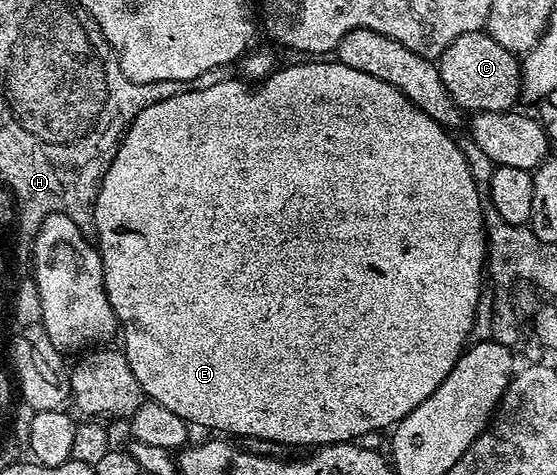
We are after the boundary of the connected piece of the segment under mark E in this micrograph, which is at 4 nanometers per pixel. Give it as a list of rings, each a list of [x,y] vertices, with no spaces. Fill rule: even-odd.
[[[326,62],[287,63],[286,68],[279,67],[257,86],[251,86],[241,79],[238,81],[223,78],[216,86],[208,86],[208,90],[192,90],[176,94],[176,98],[164,98],[164,102],[148,106],[148,110],[144,110],[126,129],[126,134],[116,150],[116,158],[112,158],[112,166],[108,166],[104,174],[94,203],[94,231],[96,247],[102,253],[104,286],[108,302],[118,315],[119,325],[124,332],[126,328],[124,351],[128,358],[128,366],[132,366],[132,374],[136,374],[136,382],[140,382],[143,393],[149,399],[160,402],[160,406],[172,410],[172,414],[180,414],[180,418],[184,418],[187,424],[191,426],[199,424],[202,428],[211,428],[214,431],[211,433],[214,434],[268,440],[274,446],[278,444],[321,446],[354,442],[362,438],[358,436],[378,432],[381,428],[393,429],[394,425],[400,423],[405,416],[412,414],[412,410],[416,410],[416,406],[420,406],[424,398],[432,395],[436,386],[444,382],[444,378],[448,378],[452,366],[456,366],[471,339],[469,336],[474,328],[474,315],[478,312],[478,299],[482,296],[482,280],[484,284],[486,226],[482,218],[484,202],[477,192],[472,174],[469,173],[468,162],[457,148],[455,137],[447,129],[440,127],[435,120],[428,118],[428,114],[424,114],[424,110],[417,108],[404,94],[400,94],[396,86],[388,86],[388,82],[372,78],[372,74],[360,74],[360,70],[352,70],[352,66],[344,66],[337,62],[322,63]]]

